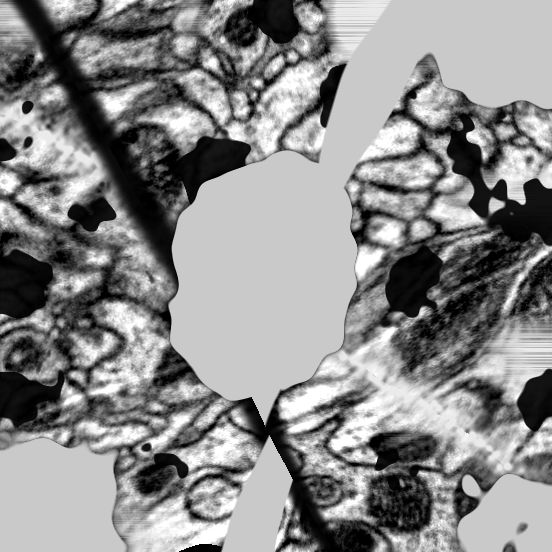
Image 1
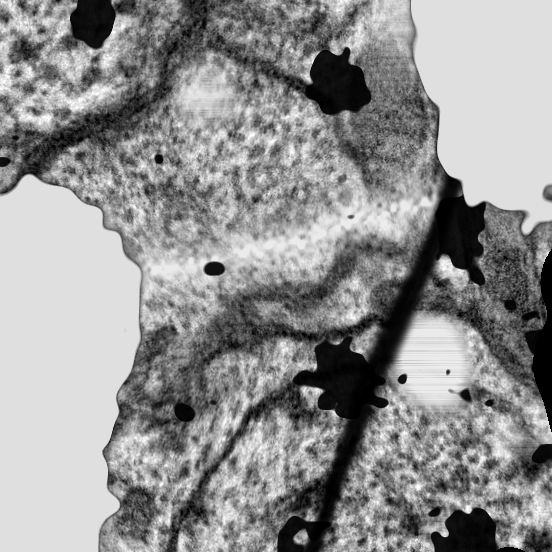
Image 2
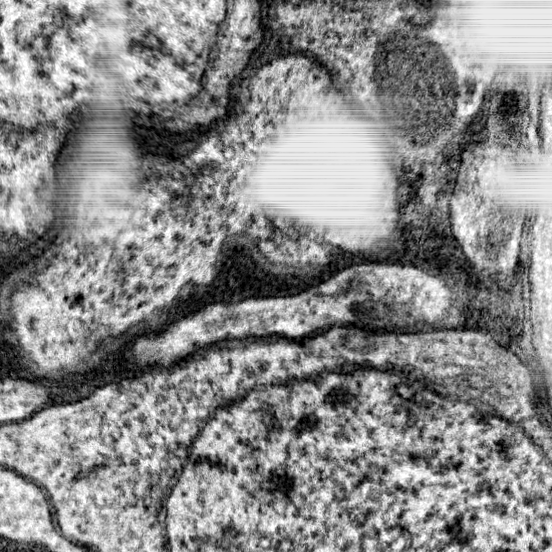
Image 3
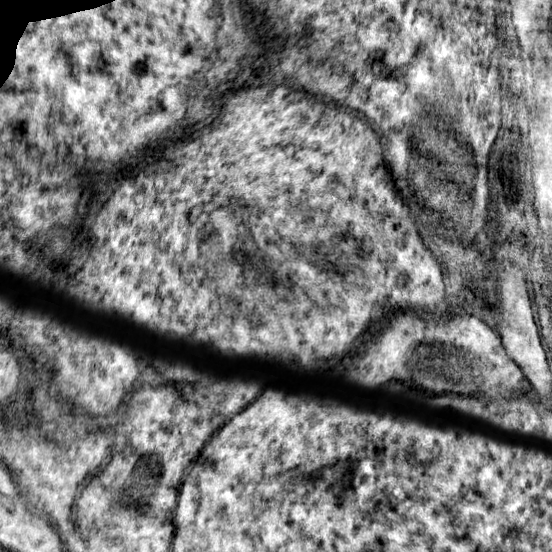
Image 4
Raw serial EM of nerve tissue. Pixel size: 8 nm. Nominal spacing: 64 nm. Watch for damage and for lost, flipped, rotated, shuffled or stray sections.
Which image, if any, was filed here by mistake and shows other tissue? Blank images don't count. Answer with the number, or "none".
1

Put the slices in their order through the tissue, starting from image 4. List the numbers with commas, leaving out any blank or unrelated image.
4, 2, 3

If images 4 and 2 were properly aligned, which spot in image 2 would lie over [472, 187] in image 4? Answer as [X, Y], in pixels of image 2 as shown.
[424, 136]

